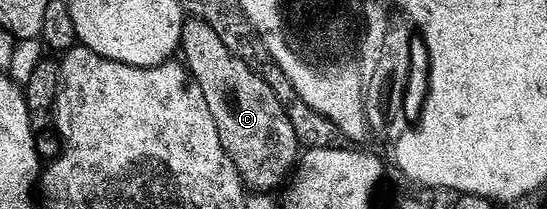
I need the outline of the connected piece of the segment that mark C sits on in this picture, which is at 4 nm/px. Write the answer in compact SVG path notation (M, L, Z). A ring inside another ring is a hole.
M189 18L181 25L180 55L190 77L197 83L199 90L203 90L203 98L207 98L207 110L211 110L211 118L215 118L215 130L219 130L219 142L231 158L235 170L241 175L241 183L246 189L254 193L272 193L272 188L277 188L286 183L291 169L299 159L299 145L297 135L291 126L291 118L287 118L285 106L279 102L279 98L267 86L260 71L248 68L235 54L223 46L223 38L207 26L207 22L196 18Z

